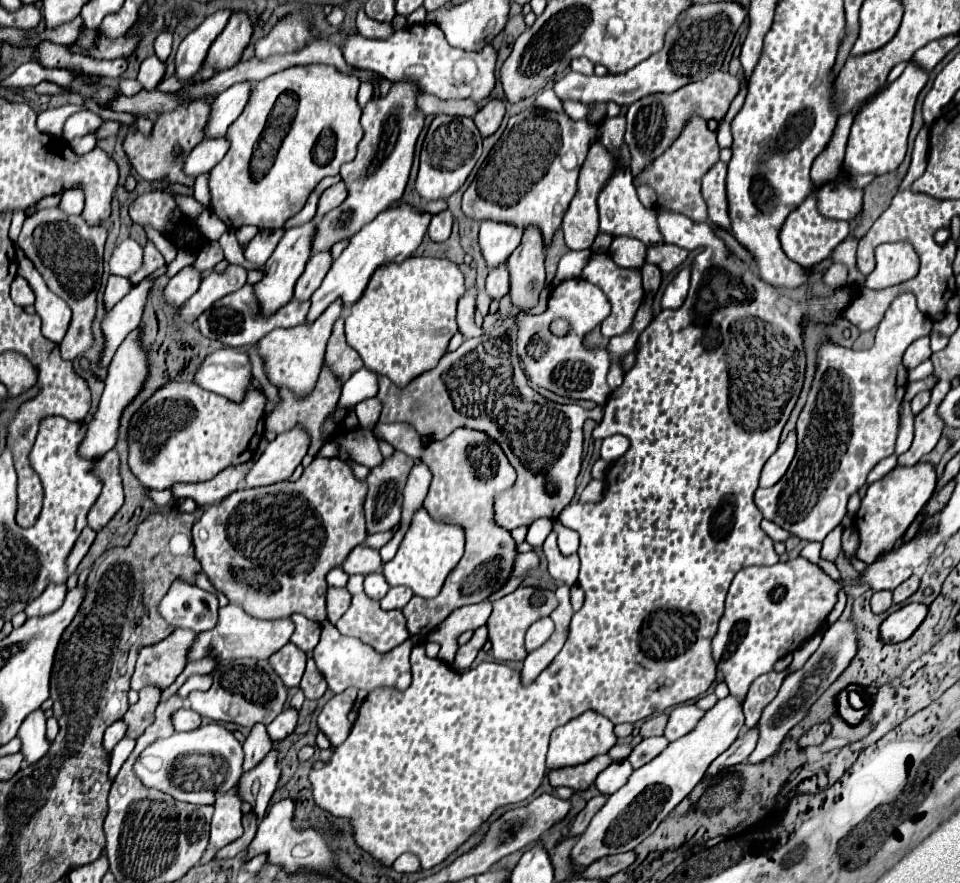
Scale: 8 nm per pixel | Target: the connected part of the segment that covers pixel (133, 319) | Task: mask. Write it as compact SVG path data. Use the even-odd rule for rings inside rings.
M154 279L140 281L102 319L100 327L102 327L102 335L104 335L104 349L102 349L100 361L98 361L100 367L110 365L110 361L112 361L116 349L120 347L120 343L126 339L126 335L130 331L134 331L140 325L142 311L144 311L144 305L146 305L146 297L148 297L152 285L154 285Z

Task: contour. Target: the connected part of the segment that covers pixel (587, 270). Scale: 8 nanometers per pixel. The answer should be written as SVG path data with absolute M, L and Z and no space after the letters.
M592 253L588 265L582 271L581 278L586 279L588 283L598 285L612 303L610 317L606 317L602 321L602 335L604 337L614 337L614 335L626 333L630 329L632 319L634 319L634 315L636 315L636 311L638 311L638 307L640 307L640 303L643 302L645 296L640 271L638 269L620 269L612 261L612 257L608 257L608 253Z

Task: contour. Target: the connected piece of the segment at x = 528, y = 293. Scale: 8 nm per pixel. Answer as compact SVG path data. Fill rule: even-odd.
M536 227L524 231L522 243L508 257L510 269L510 297L512 303L526 311L538 303L538 295L544 289L544 241Z

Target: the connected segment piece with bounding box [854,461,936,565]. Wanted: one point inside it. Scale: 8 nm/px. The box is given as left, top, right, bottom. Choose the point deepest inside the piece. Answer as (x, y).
(890, 505)

